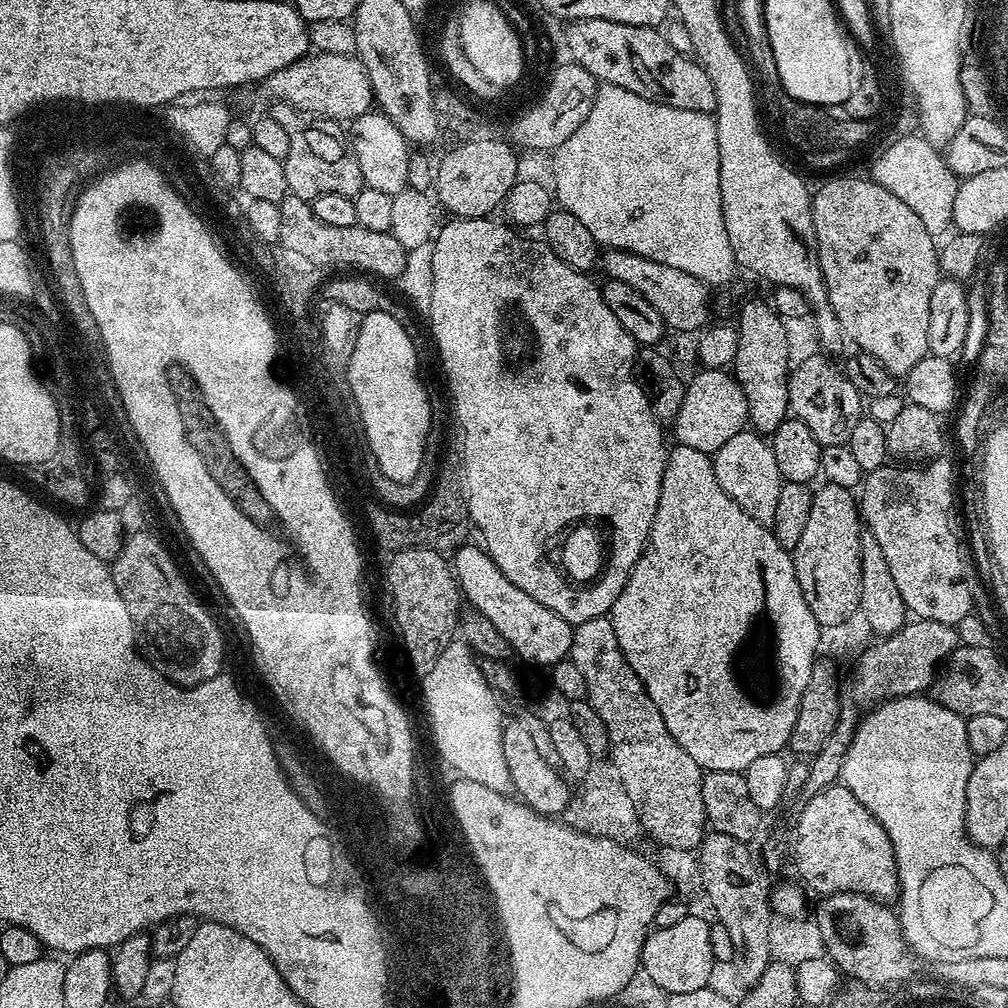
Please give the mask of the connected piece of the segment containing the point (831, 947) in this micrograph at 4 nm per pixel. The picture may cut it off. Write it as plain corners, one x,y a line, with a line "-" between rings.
837,892
825,895
814,923
822,934
829,959
842,974
858,974
872,982
890,982
908,976
910,955
904,943
899,915
889,905
858,892

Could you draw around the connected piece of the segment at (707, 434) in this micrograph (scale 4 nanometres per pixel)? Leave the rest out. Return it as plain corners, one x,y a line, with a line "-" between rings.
706,368
697,373
693,380
687,381
682,406
678,406
678,414
671,428
676,435
676,444
694,446
694,450
713,454
734,435
745,431
748,424
748,403
746,394
742,394
742,386
731,371

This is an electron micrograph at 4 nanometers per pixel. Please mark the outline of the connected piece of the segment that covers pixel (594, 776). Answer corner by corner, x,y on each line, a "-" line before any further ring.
597,761
582,778
580,788
573,791
569,802
562,813
563,823
580,832
589,833
591,836
604,837
616,844
630,846
642,834
637,811
626,794
621,780
617,778
611,761

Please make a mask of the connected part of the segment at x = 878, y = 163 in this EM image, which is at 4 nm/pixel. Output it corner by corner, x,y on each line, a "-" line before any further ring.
918,135
896,136
891,142
893,144
873,162
870,178
878,186
890,190
894,198
906,202
906,206
910,206
910,210
922,218
922,226
926,226
930,235
934,238
943,237
943,232
953,227
958,177
948,169
937,147
928,141
922,141

